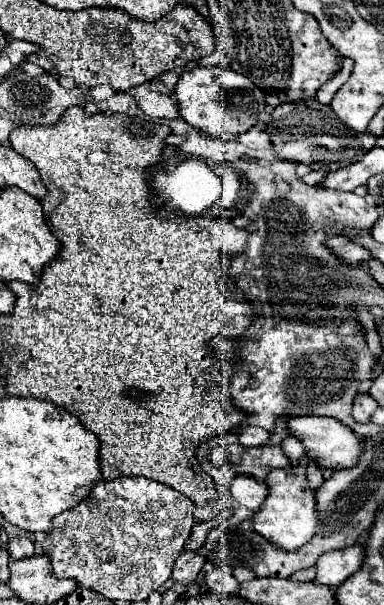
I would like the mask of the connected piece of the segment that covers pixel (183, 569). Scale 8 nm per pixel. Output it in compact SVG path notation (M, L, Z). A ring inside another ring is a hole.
M182 551L180 557L176 559L170 579L174 579L180 585L188 585L198 577L202 567L204 567L204 561L200 559L200 555L196 555L194 551Z

